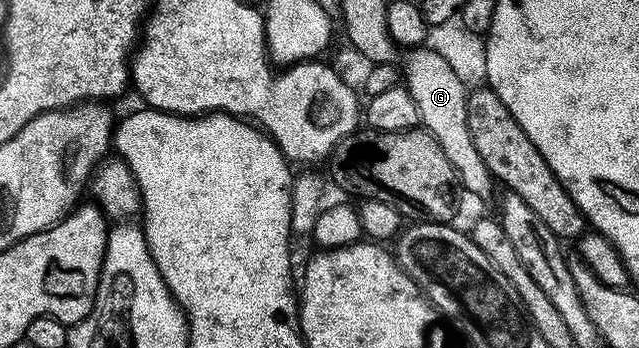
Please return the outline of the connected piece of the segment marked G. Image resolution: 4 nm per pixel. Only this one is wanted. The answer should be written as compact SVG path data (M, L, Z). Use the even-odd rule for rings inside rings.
M410 47L405 50L406 58L400 62L400 73L404 78L406 90L416 99L416 111L421 128L430 132L440 143L444 155L448 155L448 163L452 163L456 181L474 197L486 197L496 182L491 177L484 159L480 159L480 151L476 151L476 143L472 143L472 131L468 131L468 107L466 99L468 86L460 81L459 76L449 67L447 60L425 47Z

